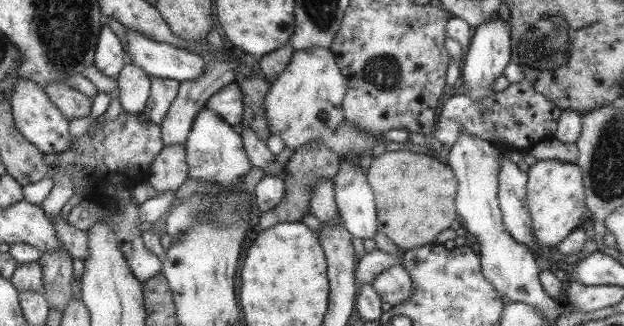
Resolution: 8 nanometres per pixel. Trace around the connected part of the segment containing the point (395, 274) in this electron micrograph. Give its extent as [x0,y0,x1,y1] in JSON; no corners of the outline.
[371,264,413,307]

